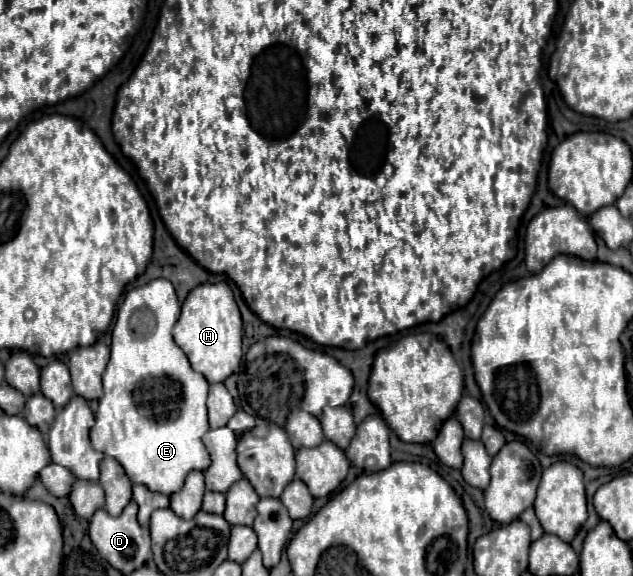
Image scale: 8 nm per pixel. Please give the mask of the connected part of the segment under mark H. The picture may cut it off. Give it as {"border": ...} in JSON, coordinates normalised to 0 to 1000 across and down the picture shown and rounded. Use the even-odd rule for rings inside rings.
{"border":[[[357,490],[310,497],[288,528],[288,545],[275,566],[275,594],[297,618],[303,639],[332,667],[354,663],[382,634],[382,552]]]}

